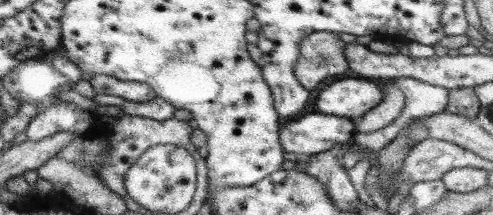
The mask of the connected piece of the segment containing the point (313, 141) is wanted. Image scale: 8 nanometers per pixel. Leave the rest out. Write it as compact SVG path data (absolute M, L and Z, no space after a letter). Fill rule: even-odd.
M309 112L282 125L278 141L285 152L303 157L347 145L353 134L351 118Z

